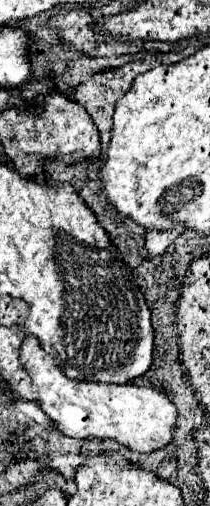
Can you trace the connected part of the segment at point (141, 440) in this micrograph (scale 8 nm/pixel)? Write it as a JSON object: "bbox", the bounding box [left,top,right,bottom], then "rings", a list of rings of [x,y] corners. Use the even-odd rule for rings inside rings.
{"bbox":[20,336,176,452],"rings":[[[26,336],[20,346],[20,362],[32,384],[38,388],[38,406],[54,422],[54,426],[72,438],[114,438],[138,452],[152,452],[172,442],[176,424],[176,408],[170,398],[154,388],[136,384],[110,384],[94,380],[68,378],[54,358],[46,354],[34,336]]]}

